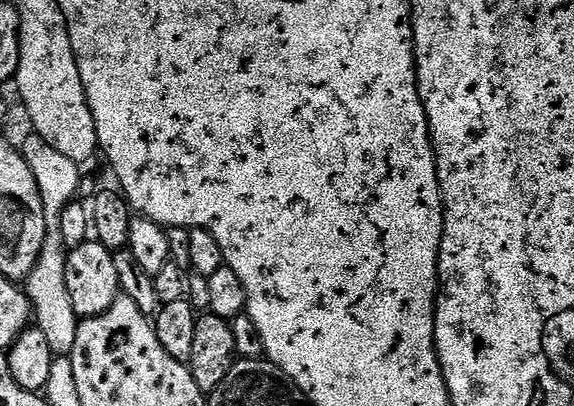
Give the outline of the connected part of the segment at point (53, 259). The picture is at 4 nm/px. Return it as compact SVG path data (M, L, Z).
M29 133L29 136L19 143L19 150L27 161L31 173L35 173L35 181L39 185L39 193L43 197L45 210L43 249L39 253L39 261L35 261L31 273L23 281L23 287L29 297L29 306L35 325L47 337L54 356L69 356L75 345L79 318L67 293L64 273L67 248L61 236L59 221L63 209L67 209L67 205L78 198L77 190L81 187L82 168L75 161L71 161L71 157L58 153L53 146L47 145L47 141L43 141L43 137L39 137L36 133Z

